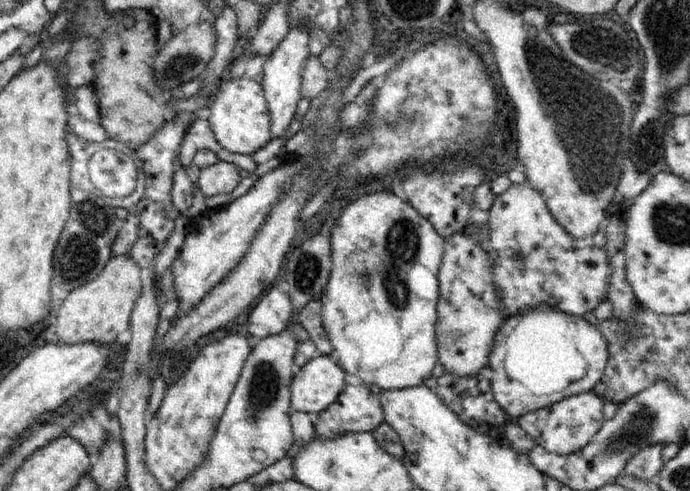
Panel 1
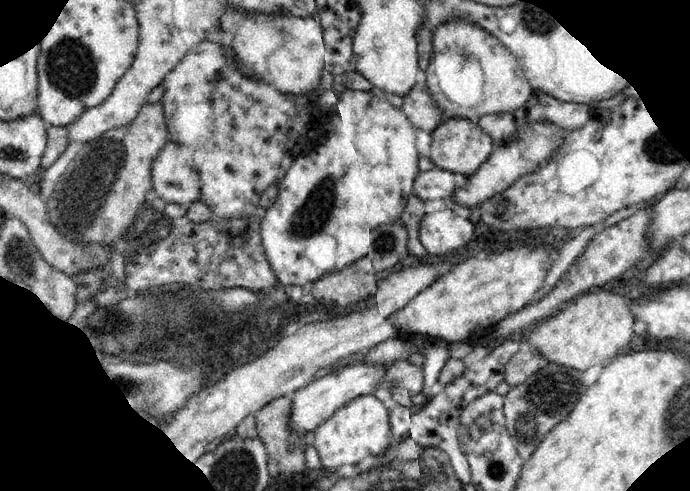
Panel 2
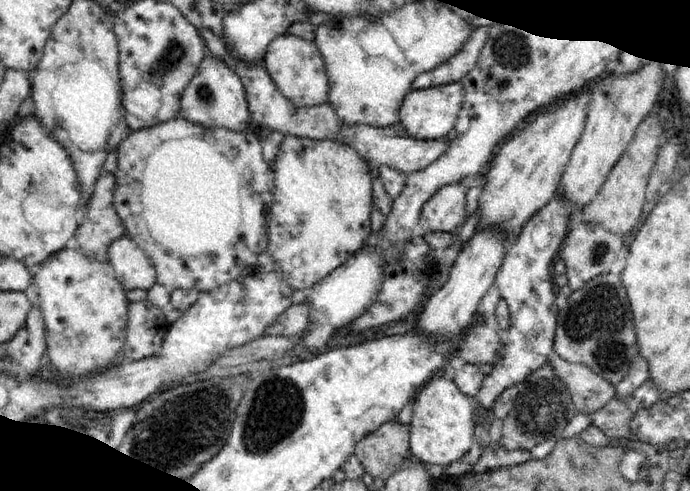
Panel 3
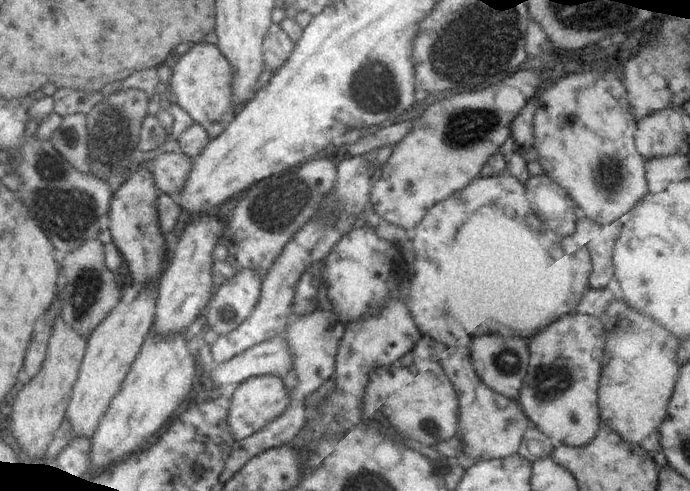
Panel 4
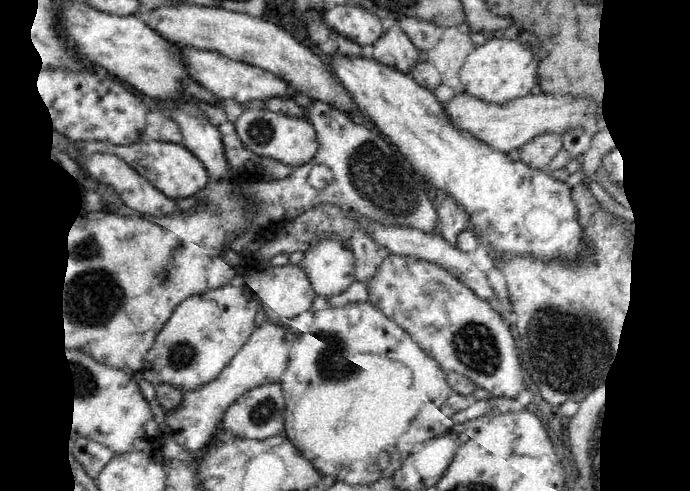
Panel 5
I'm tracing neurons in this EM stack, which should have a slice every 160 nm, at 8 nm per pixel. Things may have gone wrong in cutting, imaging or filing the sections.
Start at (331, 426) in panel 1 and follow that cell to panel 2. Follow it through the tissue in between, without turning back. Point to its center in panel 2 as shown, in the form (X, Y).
(426, 113)

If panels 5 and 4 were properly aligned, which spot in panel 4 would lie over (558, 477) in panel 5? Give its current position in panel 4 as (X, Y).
(601, 66)

